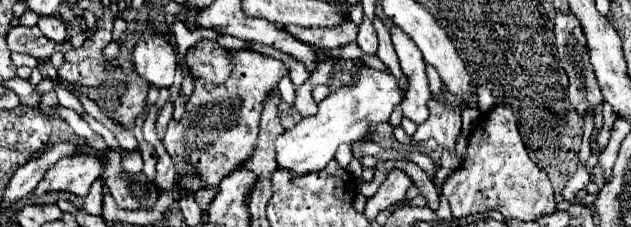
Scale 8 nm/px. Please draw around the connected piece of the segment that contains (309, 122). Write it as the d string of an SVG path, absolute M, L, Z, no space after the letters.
M364 65L356 83L346 83L330 93L324 101L318 103L318 113L314 117L304 117L292 129L286 129L276 139L276 161L280 167L292 171L292 175L304 175L320 171L326 163L332 161L338 145L354 143L358 139L370 139L372 127L376 123L388 123L396 105L404 101L406 91L400 89L398 79L388 69L374 69Z

